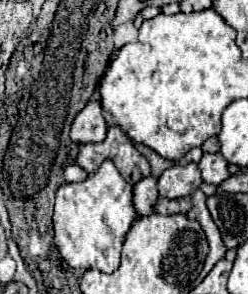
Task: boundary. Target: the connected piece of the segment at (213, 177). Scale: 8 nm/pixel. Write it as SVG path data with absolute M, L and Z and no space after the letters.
M203 153L203 159L199 161L199 169L201 169L201 177L205 183L211 185L221 185L225 179L231 177L229 173L229 163L225 161L225 157L221 153Z

